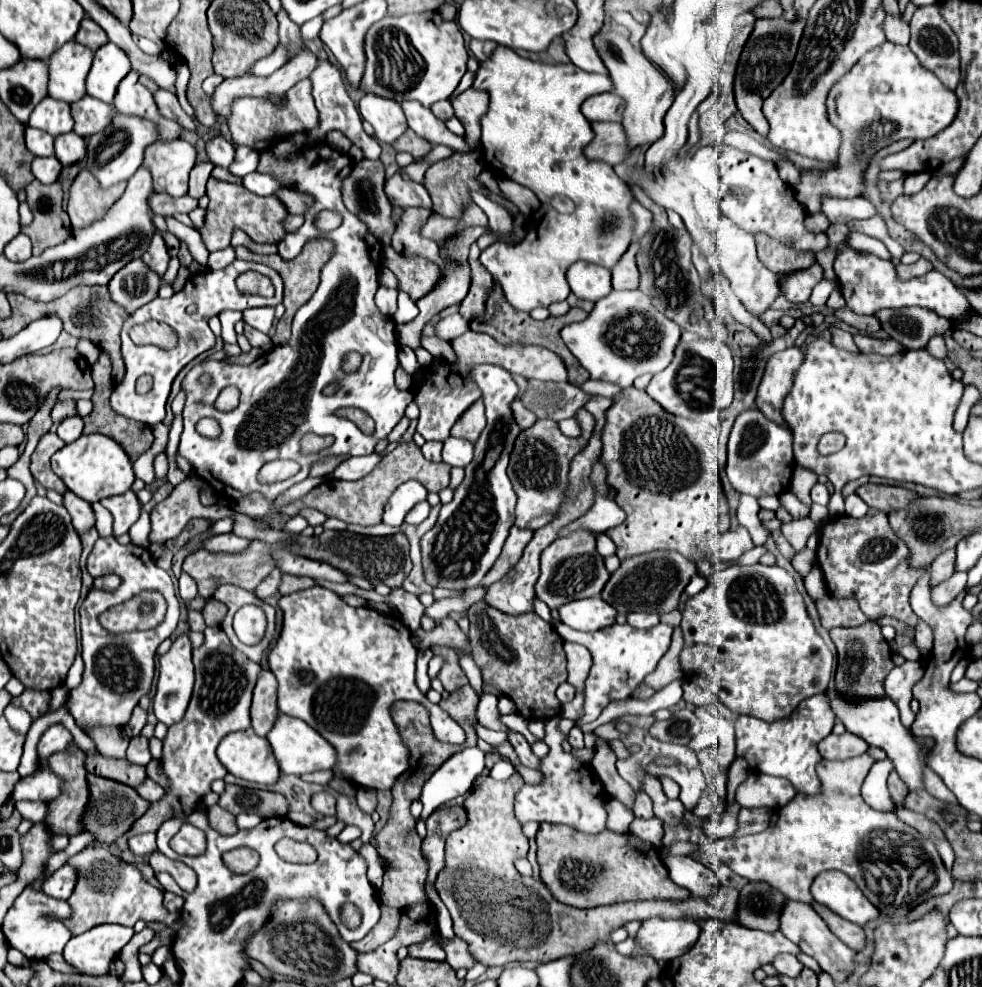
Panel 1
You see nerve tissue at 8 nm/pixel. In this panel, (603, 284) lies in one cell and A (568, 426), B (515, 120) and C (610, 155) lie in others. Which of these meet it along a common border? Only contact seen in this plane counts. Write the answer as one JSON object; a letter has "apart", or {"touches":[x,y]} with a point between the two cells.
{"A":"apart","B":{"touches":[583,261]},"C":"apart"}

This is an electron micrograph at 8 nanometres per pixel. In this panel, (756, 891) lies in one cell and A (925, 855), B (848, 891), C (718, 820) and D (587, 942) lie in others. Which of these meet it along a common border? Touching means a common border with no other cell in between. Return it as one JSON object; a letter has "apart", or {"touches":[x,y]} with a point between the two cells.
{"A":{"touches":[771,887]},"B":"apart","C":"apart","D":{"touches":[737,906]}}

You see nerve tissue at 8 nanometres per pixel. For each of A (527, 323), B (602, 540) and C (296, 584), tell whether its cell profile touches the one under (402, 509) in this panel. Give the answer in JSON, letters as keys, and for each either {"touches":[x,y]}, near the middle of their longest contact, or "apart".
{"A":"apart","B":"apart","C":"apart"}

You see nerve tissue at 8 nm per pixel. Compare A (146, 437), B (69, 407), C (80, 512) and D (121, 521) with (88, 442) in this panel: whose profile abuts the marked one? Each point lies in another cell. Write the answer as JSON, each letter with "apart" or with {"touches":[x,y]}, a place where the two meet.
{"A":{"touches":[114,440]},"B":"apart","C":{"touches":[79,496]},"D":{"touches":[115,495]}}

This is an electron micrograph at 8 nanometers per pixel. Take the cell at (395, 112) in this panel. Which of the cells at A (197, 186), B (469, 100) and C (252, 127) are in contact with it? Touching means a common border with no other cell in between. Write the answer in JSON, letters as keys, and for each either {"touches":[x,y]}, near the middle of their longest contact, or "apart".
{"A":"apart","B":"apart","C":"apart"}

